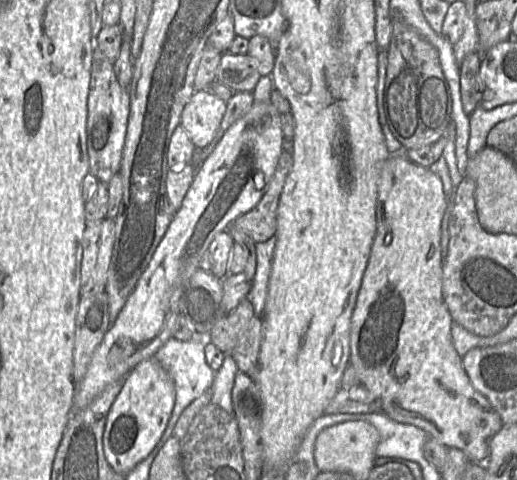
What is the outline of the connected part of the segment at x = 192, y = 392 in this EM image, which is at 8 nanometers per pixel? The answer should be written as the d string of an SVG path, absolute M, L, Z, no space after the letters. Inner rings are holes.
M172 336L153 356L153 358L155 358L155 360L168 372L175 387L175 404L173 411L167 427L156 446L158 446L162 439L168 440L169 437L173 435L174 427L183 410L195 399L199 398L205 391L211 389L216 371L212 370L208 365L204 348L205 344L199 339L180 341Z

